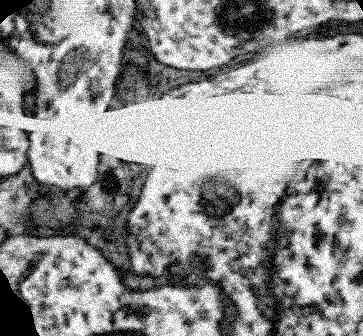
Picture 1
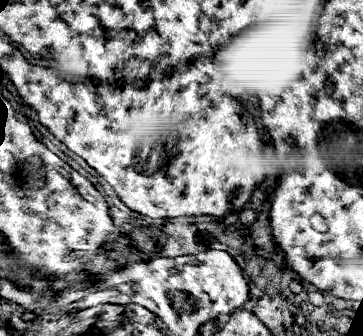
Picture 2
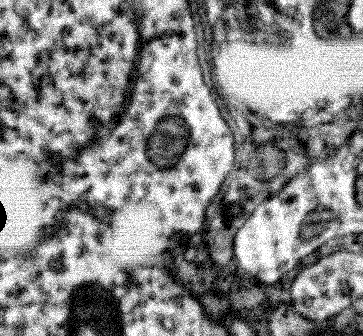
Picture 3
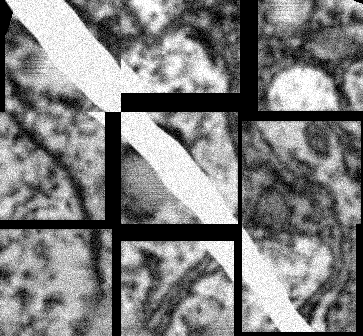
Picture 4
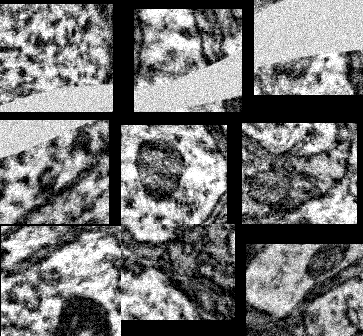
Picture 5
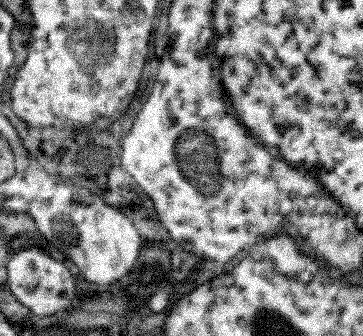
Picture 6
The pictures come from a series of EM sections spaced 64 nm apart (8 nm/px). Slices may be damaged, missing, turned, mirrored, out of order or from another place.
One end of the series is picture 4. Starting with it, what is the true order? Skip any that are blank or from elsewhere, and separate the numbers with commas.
4, 6, 5, 3, 2, 1

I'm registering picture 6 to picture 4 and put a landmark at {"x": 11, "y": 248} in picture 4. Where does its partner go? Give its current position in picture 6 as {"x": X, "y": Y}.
{"x": 300, "y": 62}

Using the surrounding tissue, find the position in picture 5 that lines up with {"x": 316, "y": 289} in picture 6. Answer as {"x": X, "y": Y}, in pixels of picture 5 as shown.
{"x": 39, "y": 284}

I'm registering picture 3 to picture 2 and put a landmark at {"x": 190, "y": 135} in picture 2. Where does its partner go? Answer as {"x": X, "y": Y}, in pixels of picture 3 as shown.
{"x": 150, "y": 169}

